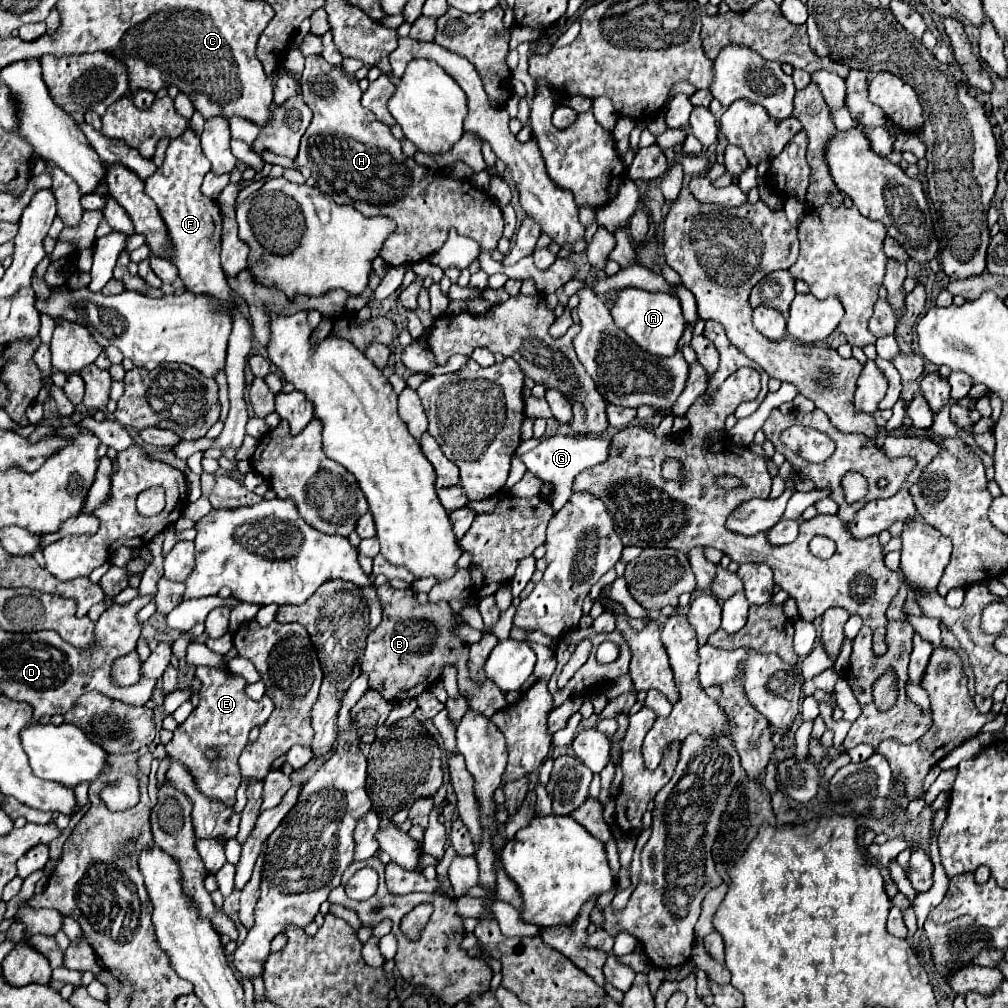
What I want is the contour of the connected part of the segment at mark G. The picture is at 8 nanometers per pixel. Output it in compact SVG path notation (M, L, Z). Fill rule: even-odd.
M558 434L558 436L552 436L552 438L540 440L540 444L534 450L526 452L522 458L524 458L524 464L526 464L528 472L532 472L536 478L544 480L546 484L554 486L550 502L552 508L557 512L568 502L568 498L572 494L574 478L580 472L604 462L610 456L608 448L610 448L610 438L606 438L606 440L596 438L596 436L576 436L576 438L572 438L572 436Z

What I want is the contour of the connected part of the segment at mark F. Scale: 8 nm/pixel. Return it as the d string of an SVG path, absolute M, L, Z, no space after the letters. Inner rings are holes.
M188 128L182 138L170 142L164 164L146 180L146 194L156 202L158 212L166 224L170 238L168 258L172 264L176 264L186 290L212 294L228 304L234 304L230 286L220 266L222 214L216 202L200 192L202 178L208 170L210 162L200 148L200 138Z

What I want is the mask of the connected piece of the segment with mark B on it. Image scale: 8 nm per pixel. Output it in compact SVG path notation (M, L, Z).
M388 582L384 586L378 588L378 598L380 598L380 606L382 606L382 622L378 624L378 628L374 632L370 632L368 636L368 646L366 646L366 652L364 652L364 658L362 658L362 664L360 664L360 670L362 674L366 676L368 674L368 680L370 680L370 688L380 692L388 702L400 702L404 700L410 692L412 696L416 698L418 694L422 694L424 690L428 690L430 686L436 684L438 680L438 674L442 670L442 666L446 662L454 662L458 666L458 674L460 674L460 690L462 692L470 692L470 708L472 710L478 710L482 712L484 716L492 718L494 712L502 710L506 706L506 698L504 694L498 690L498 686L492 682L492 680L484 680L480 682L476 688L470 688L468 690L468 684L476 684L470 674L468 674L468 644L462 642L458 636L450 634L450 626L454 626L456 622L456 616L454 616L454 610L448 606L448 602L436 602L436 604L418 604L416 600L416 594L410 590L410 588L404 588L404 590L394 590Z

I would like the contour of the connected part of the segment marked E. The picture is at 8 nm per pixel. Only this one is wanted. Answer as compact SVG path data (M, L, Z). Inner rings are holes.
M198 666L196 678L202 682L200 702L194 712L174 730L174 738L166 744L166 752L190 768L190 774L206 796L232 806L236 802L236 790L242 782L238 758L248 744L250 730L266 724L274 704L268 696L264 696L260 702L254 702L244 690L246 680L228 670ZM208 750L216 750L218 758L208 760Z

